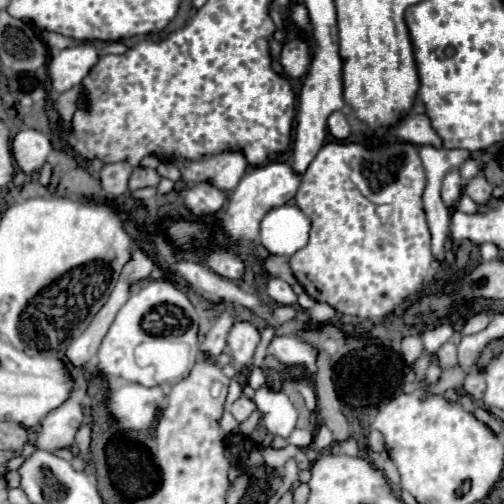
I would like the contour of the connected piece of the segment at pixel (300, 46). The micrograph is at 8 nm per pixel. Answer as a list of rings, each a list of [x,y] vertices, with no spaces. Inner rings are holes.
[[[296,38],[296,40],[284,44],[282,54],[280,54],[280,64],[282,64],[286,76],[302,78],[308,72],[310,62],[312,62],[310,44],[304,38]]]

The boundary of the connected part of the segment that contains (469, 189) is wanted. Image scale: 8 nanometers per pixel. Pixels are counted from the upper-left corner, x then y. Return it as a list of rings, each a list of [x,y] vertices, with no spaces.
[[[474,176],[470,182],[466,182],[466,194],[476,202],[476,204],[486,204],[492,196],[492,184],[482,176]]]

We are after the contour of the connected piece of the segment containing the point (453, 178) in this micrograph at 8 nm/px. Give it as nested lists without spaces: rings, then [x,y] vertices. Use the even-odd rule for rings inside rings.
[[[450,170],[446,176],[444,176],[444,184],[442,184],[442,200],[452,208],[456,206],[460,194],[462,194],[462,176],[458,170]]]

